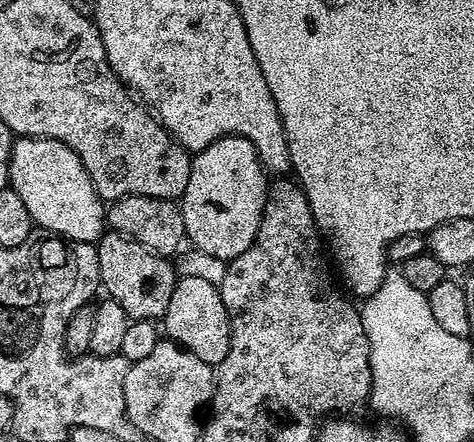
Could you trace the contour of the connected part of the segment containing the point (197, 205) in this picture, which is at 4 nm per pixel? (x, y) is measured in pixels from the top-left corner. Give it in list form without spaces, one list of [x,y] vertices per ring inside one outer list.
[[[225,135],[190,160],[188,185],[180,206],[189,246],[217,259],[240,257],[260,229],[268,186],[268,172],[252,145],[239,135]]]

